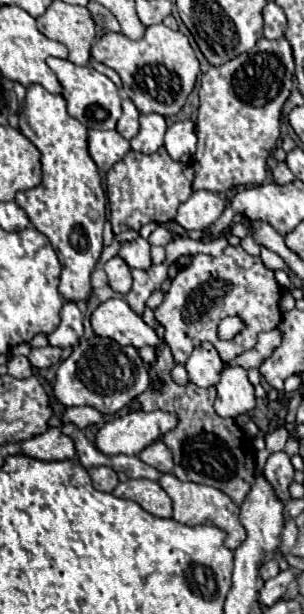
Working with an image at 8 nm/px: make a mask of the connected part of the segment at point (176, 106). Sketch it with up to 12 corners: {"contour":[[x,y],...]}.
{"contour":[[179,30],[107,32],[91,56],[141,114],[177,114],[199,60]]}

